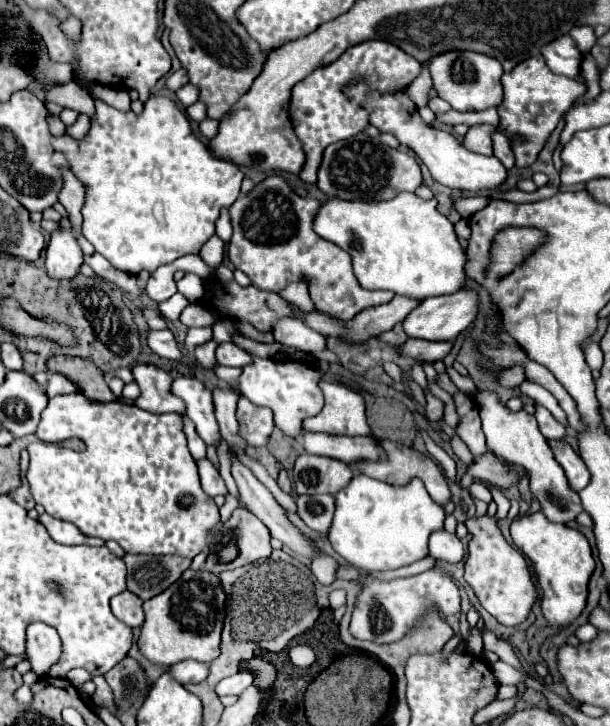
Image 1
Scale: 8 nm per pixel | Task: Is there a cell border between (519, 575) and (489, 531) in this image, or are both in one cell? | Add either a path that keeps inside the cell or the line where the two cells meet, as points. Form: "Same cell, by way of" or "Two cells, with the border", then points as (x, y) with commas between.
Same cell, by way of (497, 539)

